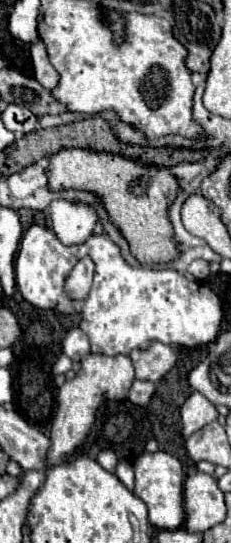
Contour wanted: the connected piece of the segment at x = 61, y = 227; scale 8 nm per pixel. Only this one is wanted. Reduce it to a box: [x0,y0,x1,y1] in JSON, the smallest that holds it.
[49,199,97,247]

